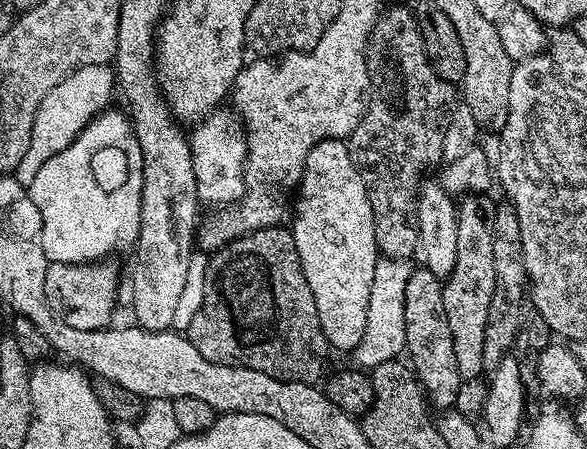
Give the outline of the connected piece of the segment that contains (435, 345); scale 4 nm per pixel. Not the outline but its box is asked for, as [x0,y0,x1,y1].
[406,268,462,412]

